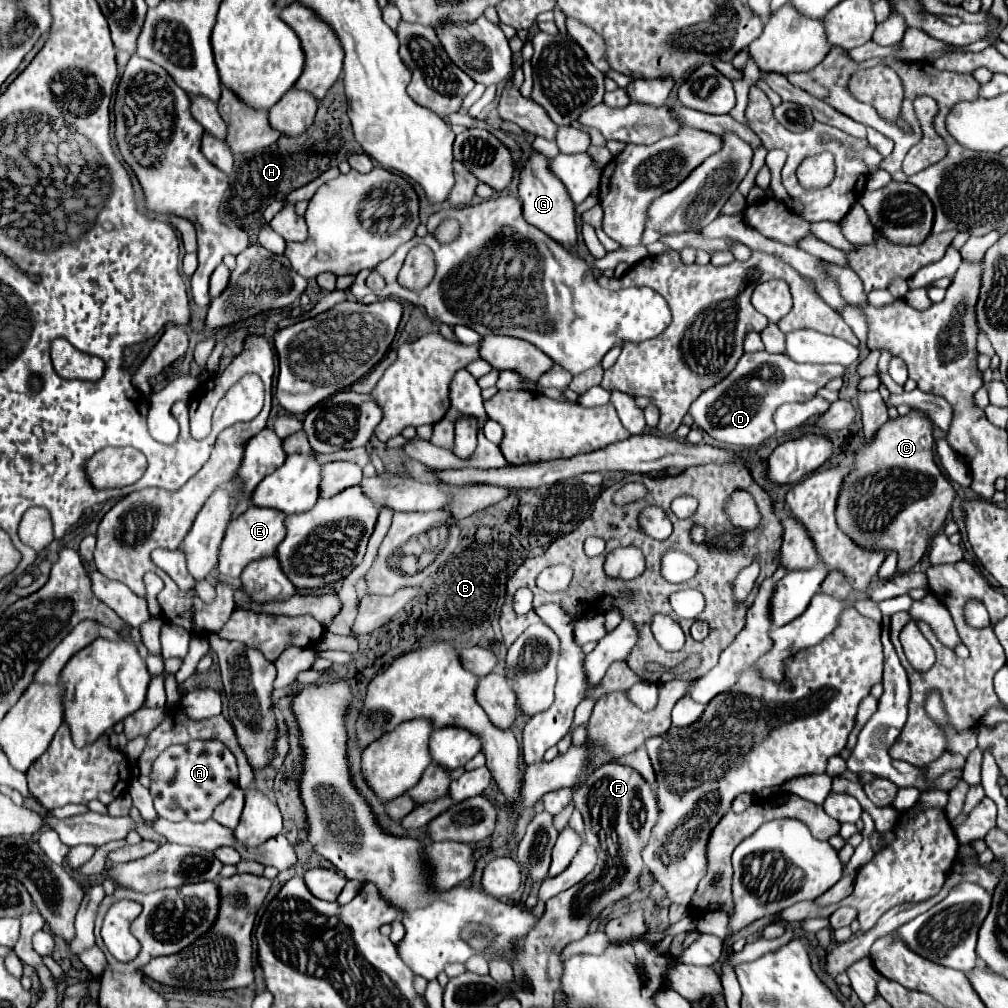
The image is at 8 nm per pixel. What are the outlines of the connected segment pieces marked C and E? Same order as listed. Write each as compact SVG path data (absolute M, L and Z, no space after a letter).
M909 411L905 417L891 419L873 435L873 441L855 451L853 471L845 477L837 503L841 529L865 549L895 551L897 571L903 573L919 563L931 537L943 527L955 497L949 479L935 463L933 443L933 427L923 413Z
M249 507L241 517L229 521L221 549L219 549L219 573L225 577L239 577L241 571L261 557L273 555L281 539L285 537L285 515L275 509L261 509L261 507Z

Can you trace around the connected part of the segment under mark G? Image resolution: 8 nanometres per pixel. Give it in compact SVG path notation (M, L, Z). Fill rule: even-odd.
M533 151L529 161L525 161L525 165L521 167L519 199L523 201L523 217L527 223L535 225L537 229L545 231L555 241L565 245L567 249L571 249L571 245L577 239L575 205L573 205L569 193L565 193L565 185L561 185L561 181L557 181L557 177L553 177L553 173L549 173L549 159L545 155L541 155L539 151Z

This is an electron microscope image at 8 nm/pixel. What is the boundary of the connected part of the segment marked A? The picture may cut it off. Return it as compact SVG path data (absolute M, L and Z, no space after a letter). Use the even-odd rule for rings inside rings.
M189 741L161 751L153 761L149 779L149 791L159 817L203 823L211 819L213 809L237 787L237 763L233 753L221 741Z

